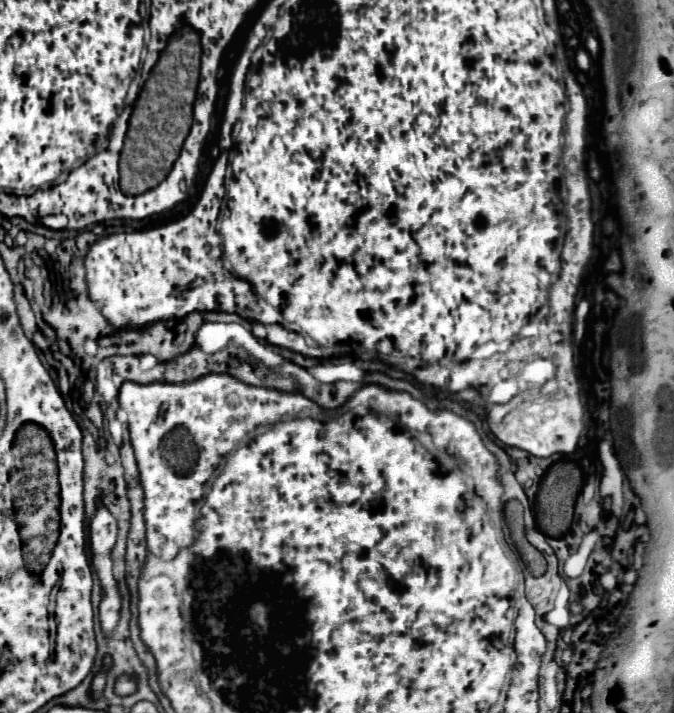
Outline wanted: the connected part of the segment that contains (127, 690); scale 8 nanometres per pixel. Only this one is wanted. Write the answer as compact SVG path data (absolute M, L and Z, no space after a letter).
M122 676L118 682L116 682L116 694L120 696L126 696L126 694L132 694L136 690L136 680L128 678L128 676Z

